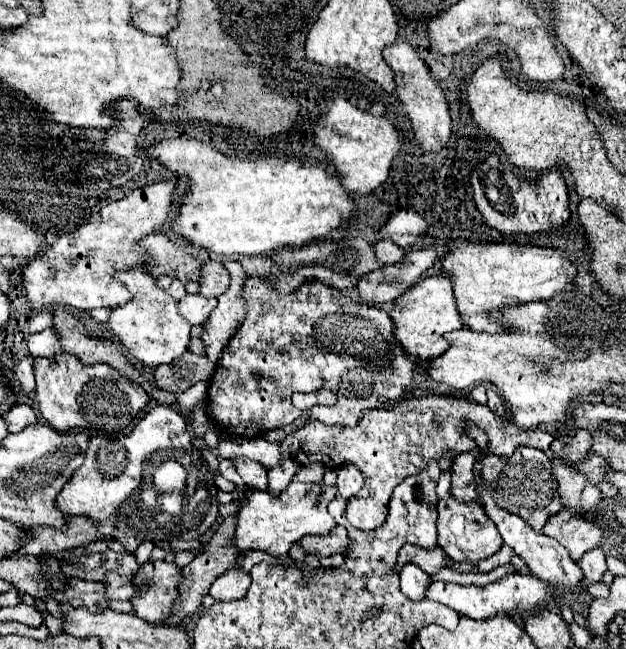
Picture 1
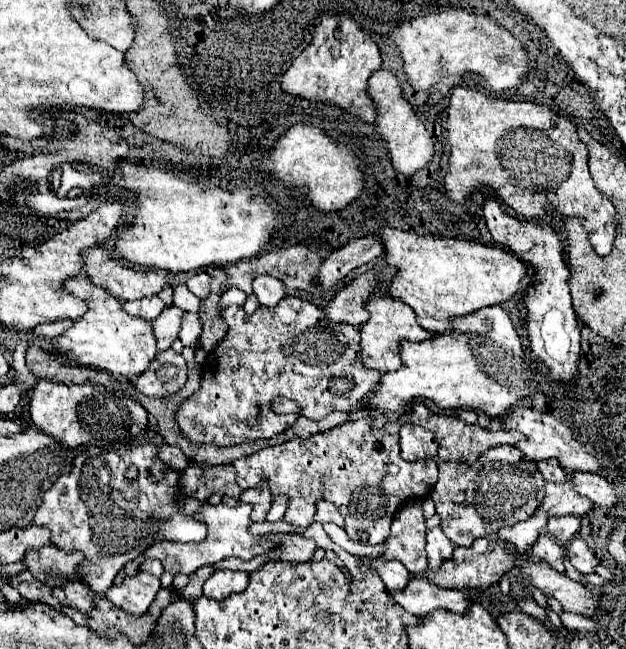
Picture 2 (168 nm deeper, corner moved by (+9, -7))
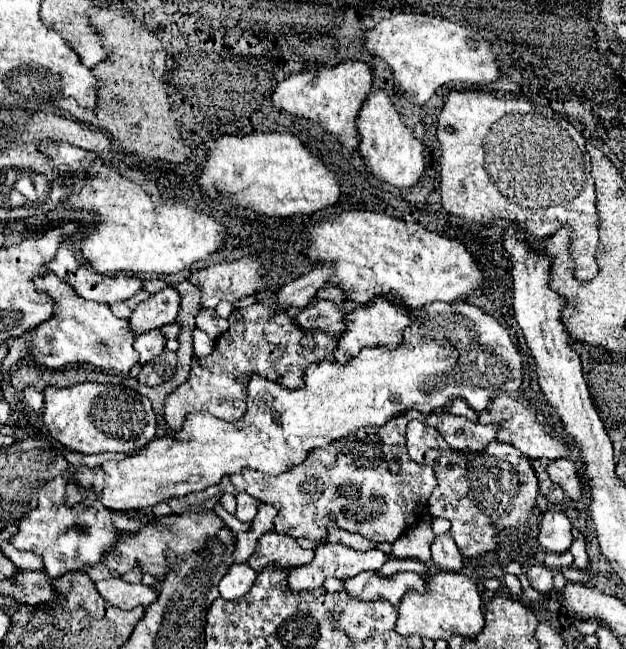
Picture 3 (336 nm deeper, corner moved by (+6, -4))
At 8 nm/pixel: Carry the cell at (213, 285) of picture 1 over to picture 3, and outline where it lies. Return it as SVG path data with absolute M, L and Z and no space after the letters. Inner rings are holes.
M164 287L162 291L150 295L142 301L134 313L130 315L130 329L138 337L138 333L146 333L148 329L158 329L166 323L174 323L178 315L180 295L172 287Z

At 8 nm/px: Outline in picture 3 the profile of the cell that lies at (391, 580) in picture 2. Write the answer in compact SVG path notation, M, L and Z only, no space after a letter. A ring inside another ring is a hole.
M322 543L314 549L314 559L308 563L308 565L298 565L298 567L290 567L288 569L288 585L294 593L298 591L310 591L310 589L318 589L326 577L336 577L336 579L342 579L342 577L354 577L362 571L376 571L380 569L384 563L386 563L388 555L382 553L380 549L372 549L372 551L366 551L366 553L360 553L360 551L354 551L346 545L340 545L340 543Z

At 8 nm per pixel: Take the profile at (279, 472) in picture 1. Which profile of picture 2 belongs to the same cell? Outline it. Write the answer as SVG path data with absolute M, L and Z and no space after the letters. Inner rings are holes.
M267 482L259 484L257 488L245 490L241 494L241 502L247 502L253 506L253 512L251 512L253 522L263 522L269 508L271 508L271 490L267 488Z

